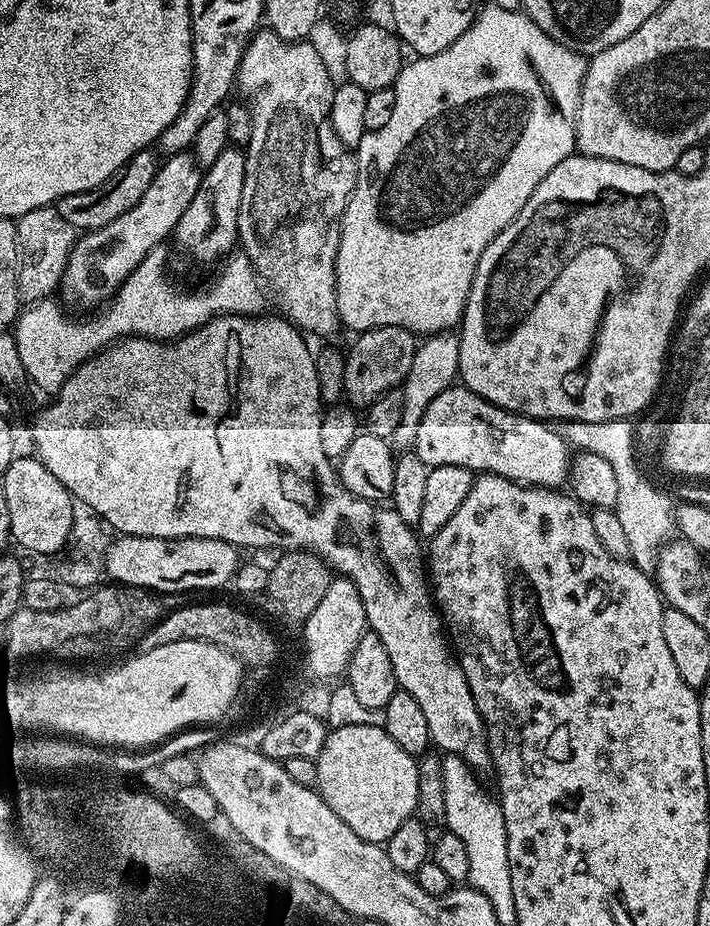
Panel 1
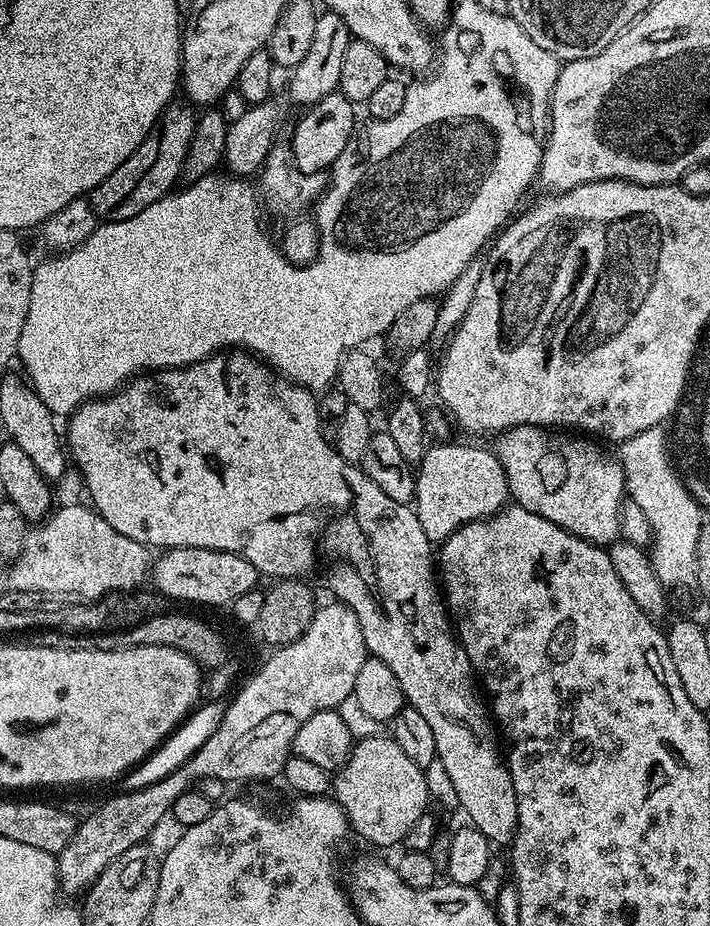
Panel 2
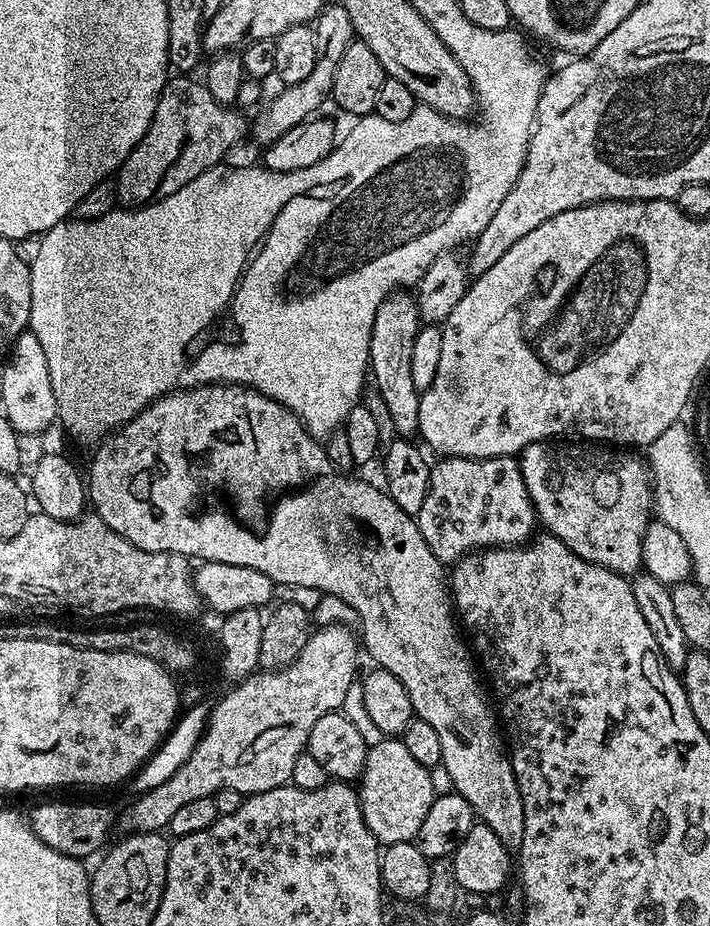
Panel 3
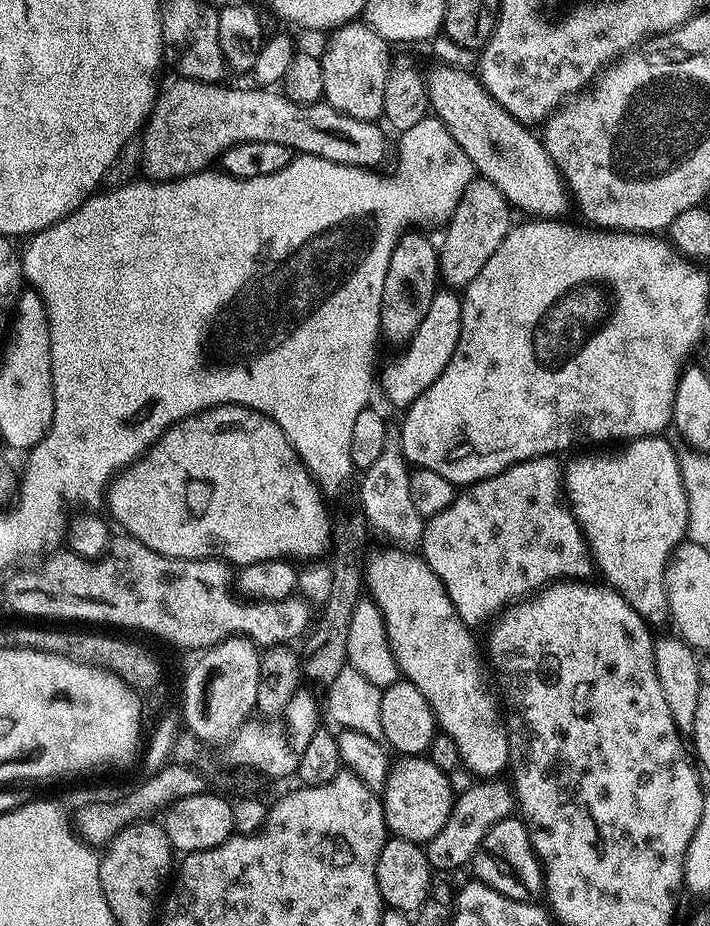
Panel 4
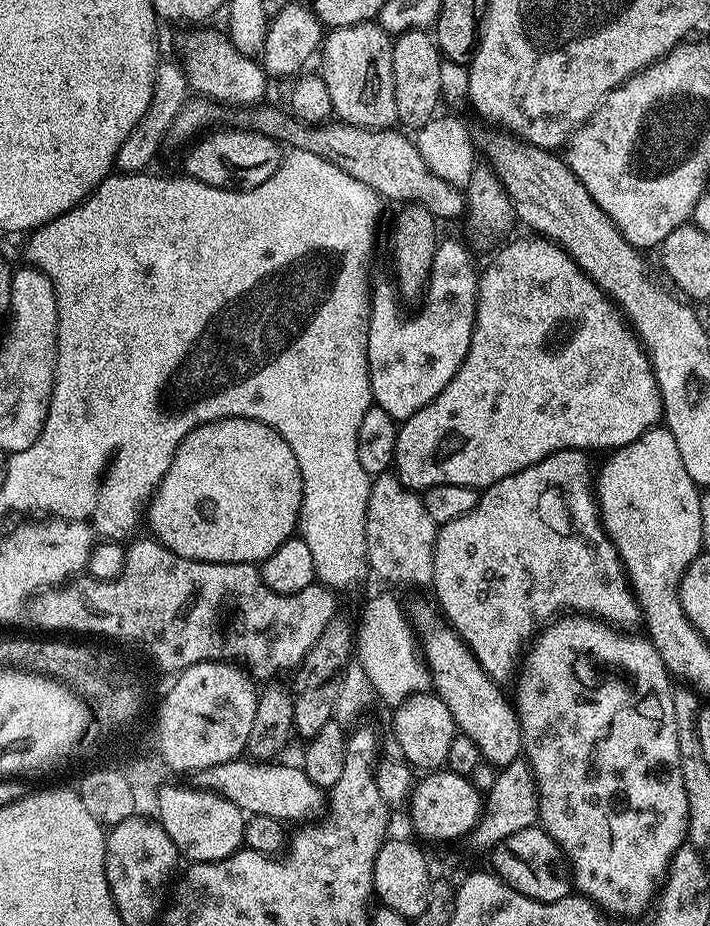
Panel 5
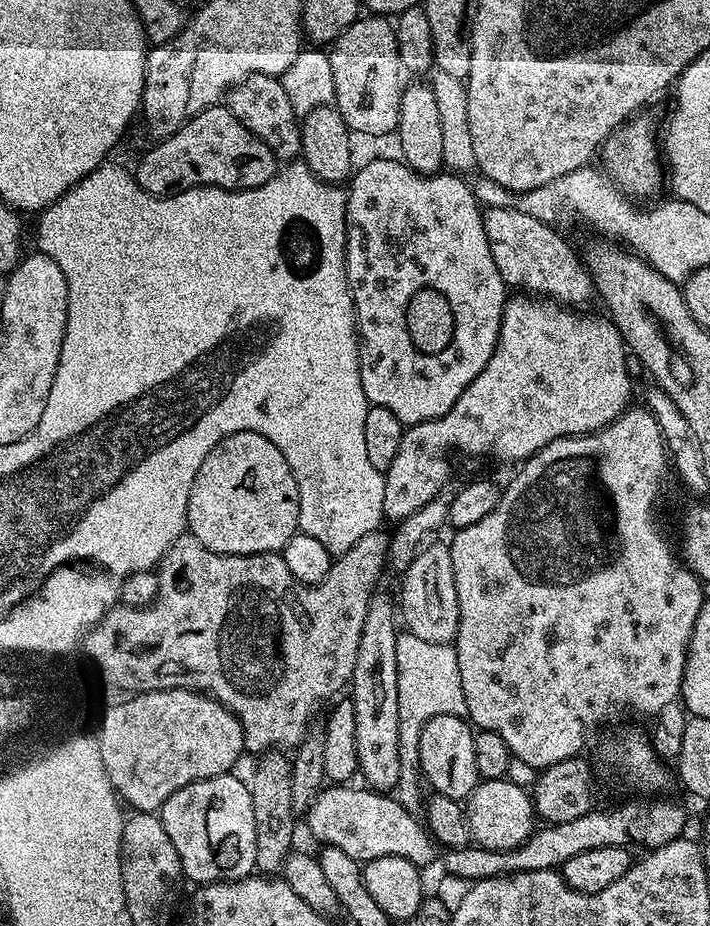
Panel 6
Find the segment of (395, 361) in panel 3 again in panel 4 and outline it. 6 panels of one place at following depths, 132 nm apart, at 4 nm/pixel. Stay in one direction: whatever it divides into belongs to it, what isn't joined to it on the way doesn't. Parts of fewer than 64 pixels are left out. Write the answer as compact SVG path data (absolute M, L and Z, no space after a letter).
M410 230L401 236L390 254L390 266L380 291L380 335L392 344L407 345L422 326L430 302L434 302L440 280L440 258L437 245L427 240L421 231Z

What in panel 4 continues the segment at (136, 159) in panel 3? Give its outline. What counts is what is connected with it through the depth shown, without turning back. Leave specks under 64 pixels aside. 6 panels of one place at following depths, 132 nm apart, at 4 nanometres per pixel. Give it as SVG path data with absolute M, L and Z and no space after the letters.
M173 79L168 89L156 97L148 123L142 129L140 145L140 167L143 175L153 182L181 180L184 176L195 176L197 172L211 169L212 164L223 157L226 150L242 142L278 142L278 146L291 148L293 153L306 156L321 156L330 162L350 164L359 168L373 169L384 158L384 132L379 123L350 118L327 102L299 104L290 102L283 91L272 88L227 88L227 83L207 84L201 80Z

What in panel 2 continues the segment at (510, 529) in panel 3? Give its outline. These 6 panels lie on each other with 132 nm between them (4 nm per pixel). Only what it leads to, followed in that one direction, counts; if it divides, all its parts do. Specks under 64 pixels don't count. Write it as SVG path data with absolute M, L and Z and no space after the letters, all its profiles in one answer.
M436 442L420 459L416 474L414 511L426 538L443 542L462 526L493 516L509 503L508 479L491 447Z

